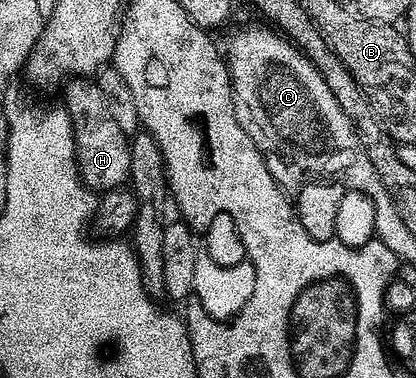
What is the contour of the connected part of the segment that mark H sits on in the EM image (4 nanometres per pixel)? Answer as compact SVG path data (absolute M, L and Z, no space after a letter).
M74 76L65 83L64 109L74 129L74 155L82 181L95 192L109 192L123 185L130 176L130 144L128 135L116 124L108 109L108 100L100 92L97 81L86 76Z

